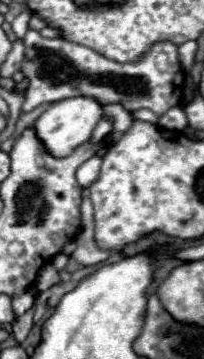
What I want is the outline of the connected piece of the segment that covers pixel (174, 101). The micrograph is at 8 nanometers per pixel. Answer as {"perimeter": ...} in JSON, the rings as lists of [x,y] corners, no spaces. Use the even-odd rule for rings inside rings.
{"perimeter":[[[26,38],[26,60],[22,64],[24,76],[30,80],[22,112],[30,112],[44,102],[58,102],[70,96],[94,96],[100,104],[120,102],[128,112],[148,108],[156,116],[180,106],[180,90],[184,72],[178,62],[178,46],[174,42],[156,42],[136,62],[116,62],[92,48],[68,42],[64,38]]]}

